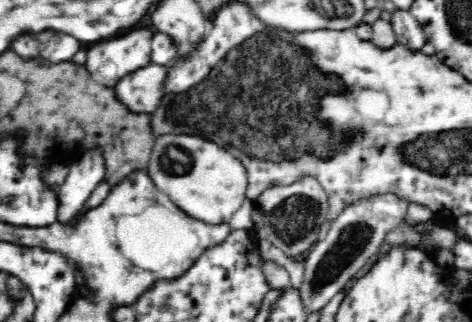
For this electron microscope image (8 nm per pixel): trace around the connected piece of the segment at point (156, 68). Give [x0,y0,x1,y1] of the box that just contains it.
[117,62,169,114]

